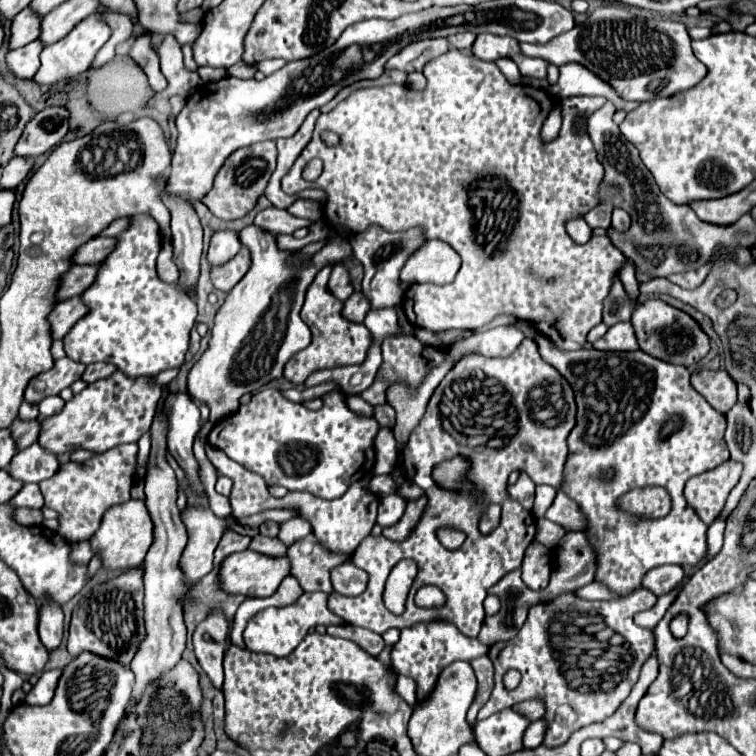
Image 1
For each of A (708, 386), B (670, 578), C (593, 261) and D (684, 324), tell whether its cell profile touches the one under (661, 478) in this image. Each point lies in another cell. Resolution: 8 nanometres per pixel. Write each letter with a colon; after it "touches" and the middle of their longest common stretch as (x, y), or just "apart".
A: touches (703, 397)
B: touches (656, 567)
C: touches (556, 345)
D: touches (662, 359)

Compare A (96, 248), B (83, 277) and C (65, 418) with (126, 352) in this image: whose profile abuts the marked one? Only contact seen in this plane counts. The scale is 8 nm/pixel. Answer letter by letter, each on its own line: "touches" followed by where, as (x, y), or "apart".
A: touches (110, 251)
B: touches (93, 281)
C: touches (134, 376)

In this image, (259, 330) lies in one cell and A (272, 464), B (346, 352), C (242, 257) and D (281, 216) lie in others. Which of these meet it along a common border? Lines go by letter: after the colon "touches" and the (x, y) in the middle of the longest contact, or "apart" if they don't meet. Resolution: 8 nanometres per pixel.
A: touches (228, 415)
B: touches (303, 320)
C: touches (247, 270)
D: touches (263, 229)

